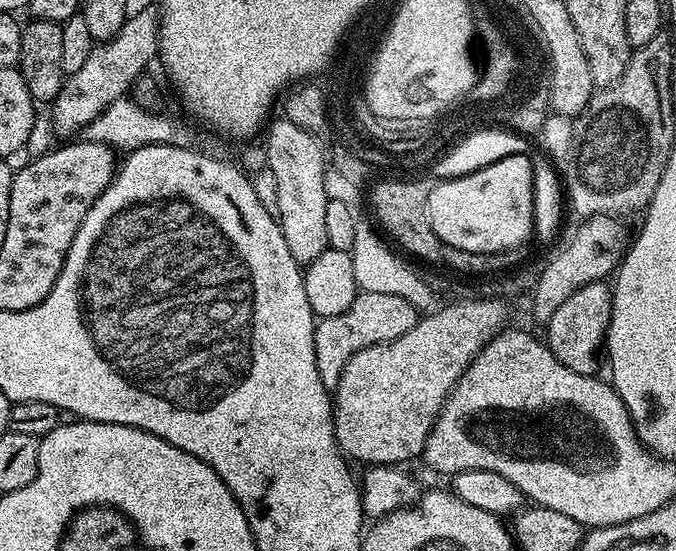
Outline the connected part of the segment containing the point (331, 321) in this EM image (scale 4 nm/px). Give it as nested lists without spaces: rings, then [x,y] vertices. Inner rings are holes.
[[[357,291],[354,302],[350,302],[350,307],[342,310],[342,314],[317,319],[314,330],[314,358],[318,362],[318,374],[322,382],[331,385],[339,380],[346,362],[350,362],[350,358],[354,358],[358,350],[402,338],[406,330],[415,326],[417,319],[417,308],[398,294]]]

